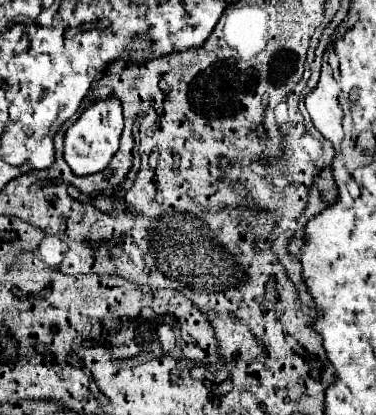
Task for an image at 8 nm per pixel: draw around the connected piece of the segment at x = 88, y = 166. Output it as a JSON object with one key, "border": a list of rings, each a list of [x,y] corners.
{"border":[[[109,97],[105,101],[91,103],[75,121],[75,125],[69,127],[65,133],[65,161],[71,167],[71,171],[75,175],[93,175],[103,171],[109,165],[115,151],[119,149],[121,131],[123,131],[123,115],[119,101]]]}

